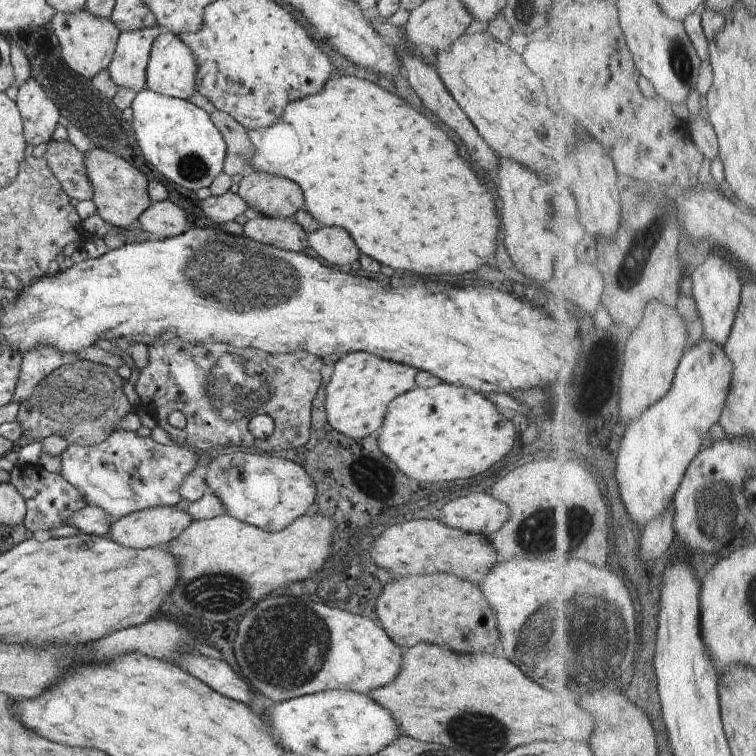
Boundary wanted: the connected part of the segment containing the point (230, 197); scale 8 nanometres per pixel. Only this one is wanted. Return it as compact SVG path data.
M228 191L222 196L210 196L203 200L204 215L216 225L234 221L236 216L243 214L248 206L246 202L234 192Z

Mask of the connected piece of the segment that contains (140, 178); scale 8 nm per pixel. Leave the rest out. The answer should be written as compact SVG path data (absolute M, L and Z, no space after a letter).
M92 148L84 156L87 178L93 186L93 198L91 200L98 208L97 214L104 220L104 223L122 229L137 223L142 212L152 204L148 193L148 178L120 156L102 148Z

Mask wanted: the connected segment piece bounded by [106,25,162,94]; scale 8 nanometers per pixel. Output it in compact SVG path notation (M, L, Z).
M154 26L143 30L123 31L117 39L117 46L113 55L113 60L108 66L109 78L118 86L130 88L137 94L145 89L146 68L149 53L154 40L161 34L160 26Z

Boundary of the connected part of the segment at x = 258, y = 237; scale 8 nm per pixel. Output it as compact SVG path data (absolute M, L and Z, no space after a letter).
M258 216L244 224L243 236L284 251L303 252L309 246L309 234L294 220Z

